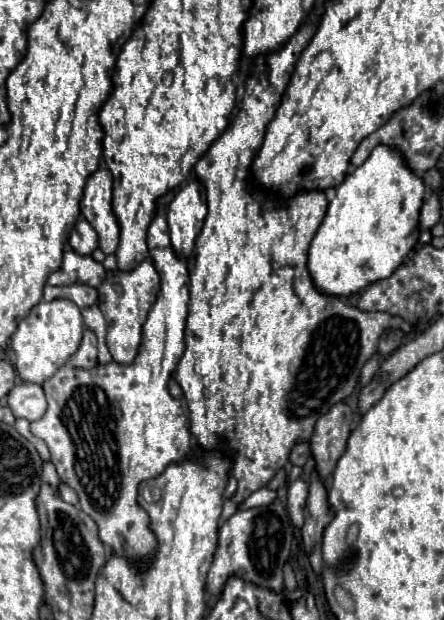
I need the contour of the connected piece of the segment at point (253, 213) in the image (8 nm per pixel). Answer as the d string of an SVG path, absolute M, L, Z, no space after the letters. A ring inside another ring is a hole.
M306 22L290 40L284 48L280 48L278 52L272 52L272 54L264 54L264 56L258 56L256 64L254 64L254 70L250 74L250 78L246 80L246 90L244 90L244 96L240 100L240 108L238 108L238 116L234 120L234 124L210 146L210 150L198 160L196 164L196 176L198 180L202 180L204 188L206 188L206 204L208 204L208 214L206 214L206 220L204 220L204 226L202 226L202 232L198 234L196 238L196 244L194 244L194 250L192 250L192 258L188 258L188 272L190 272L190 304L188 304L188 320L186 320L186 330L184 330L184 340L186 340L186 350L184 350L184 356L180 358L178 362L178 368L176 368L176 380L178 384L182 386L184 390L184 398L186 398L186 404L188 404L188 420L190 420L190 434L196 438L198 446L204 448L204 450L228 450L230 456L232 456L232 476L238 480L238 490L232 498L228 498L224 502L224 510L222 510L222 516L220 516L220 522L226 522L232 514L236 514L238 506L252 494L256 492L258 488L266 486L272 476L276 474L278 468L282 468L286 462L288 462L288 454L292 450L294 444L302 442L302 440L308 440L312 430L314 430L314 424L316 420L328 412L330 406L334 406L336 402L344 402L352 390L356 388L356 382L358 382L358 376L360 376L360 370L362 366L376 354L376 346L378 346L378 338L380 334L386 330L386 328L401 328L406 336L411 336L412 326L406 324L402 318L396 318L396 316L390 316L388 312L362 312L354 306L348 306L344 300L336 298L336 296L326 296L326 294L320 294L314 284L312 284L312 278L308 274L308 268L306 268L306 262L308 262L308 246L318 230L318 226L322 224L322 218L326 214L326 208L328 208L328 202L326 202L326 196L324 192L320 190L310 190L310 192L300 192L296 194L294 198L286 200L286 202L280 202L278 198L274 198L270 192L264 192L264 190L258 190L250 184L248 180L248 174L250 174L250 164L256 156L256 152L260 150L260 144L264 140L264 132L266 132L266 126L268 122L274 118L274 112L280 104L280 98L282 98L282 92L286 90L286 84L290 80L290 74L294 72L294 64L300 56L300 52L308 46L310 38L314 36L314 30L316 30L316 22L310 24Z

